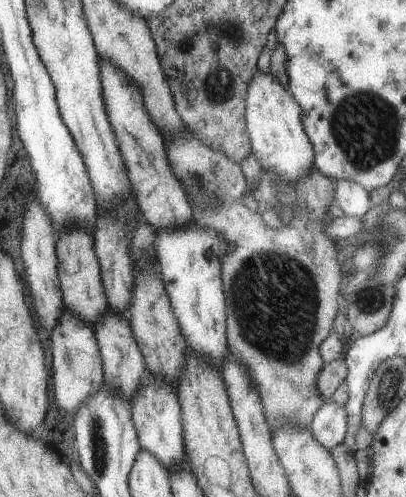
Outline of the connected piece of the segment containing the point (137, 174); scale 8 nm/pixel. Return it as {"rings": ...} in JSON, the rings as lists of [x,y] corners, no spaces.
{"rings":[[[98,58],[105,111],[117,137],[117,145],[127,167],[127,175],[133,186],[141,217],[155,229],[163,231],[187,227],[192,223],[193,207],[169,165],[165,140],[157,125],[149,119],[141,91],[125,77],[119,67],[115,69],[109,61]]]}

